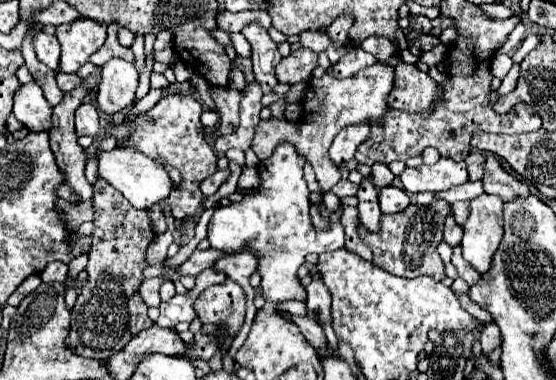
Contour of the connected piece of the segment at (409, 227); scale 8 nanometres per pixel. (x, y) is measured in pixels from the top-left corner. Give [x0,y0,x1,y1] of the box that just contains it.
[358,199,452,281]

